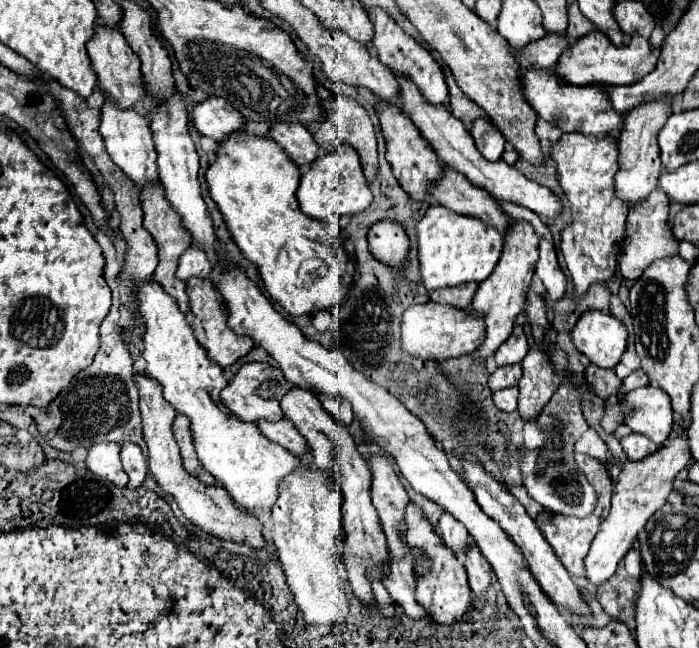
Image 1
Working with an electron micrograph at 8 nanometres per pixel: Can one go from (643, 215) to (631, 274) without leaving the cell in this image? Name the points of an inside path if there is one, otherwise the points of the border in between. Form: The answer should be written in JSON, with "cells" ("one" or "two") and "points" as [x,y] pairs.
{"cells":"one","points":[[642,245]]}

